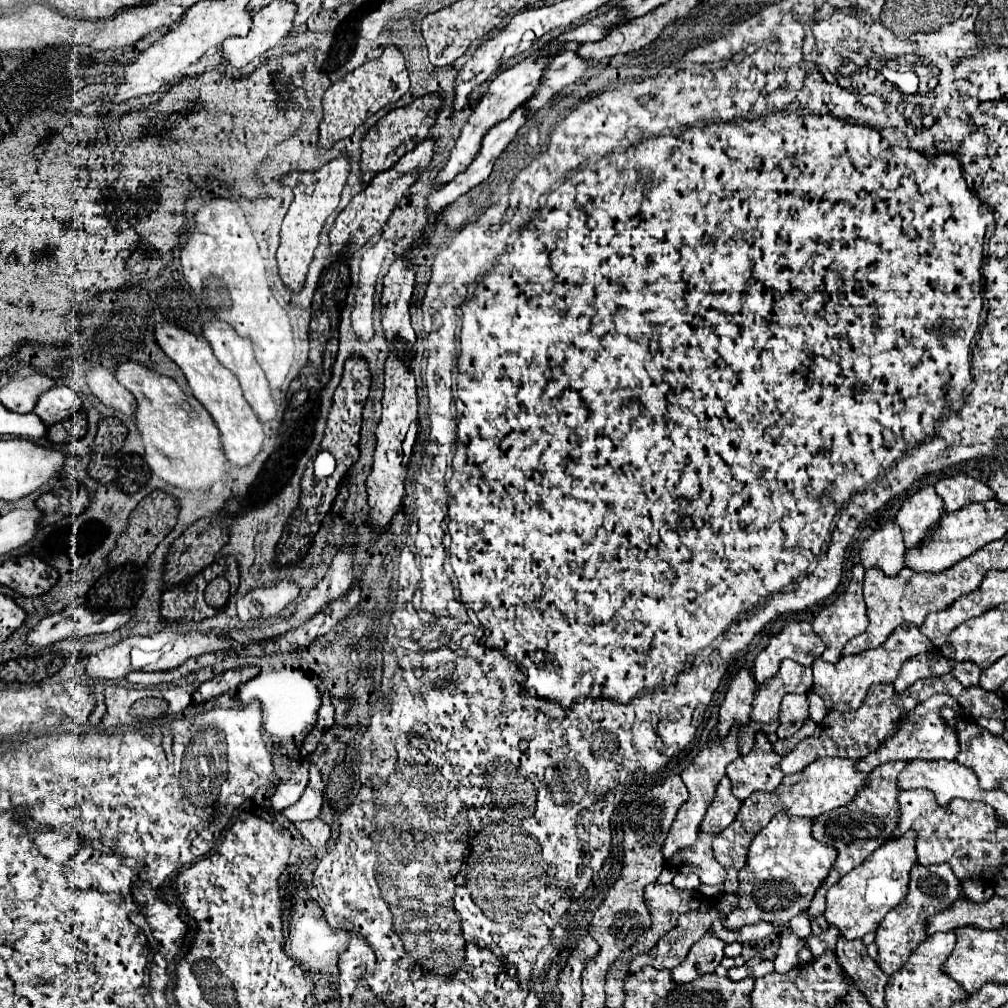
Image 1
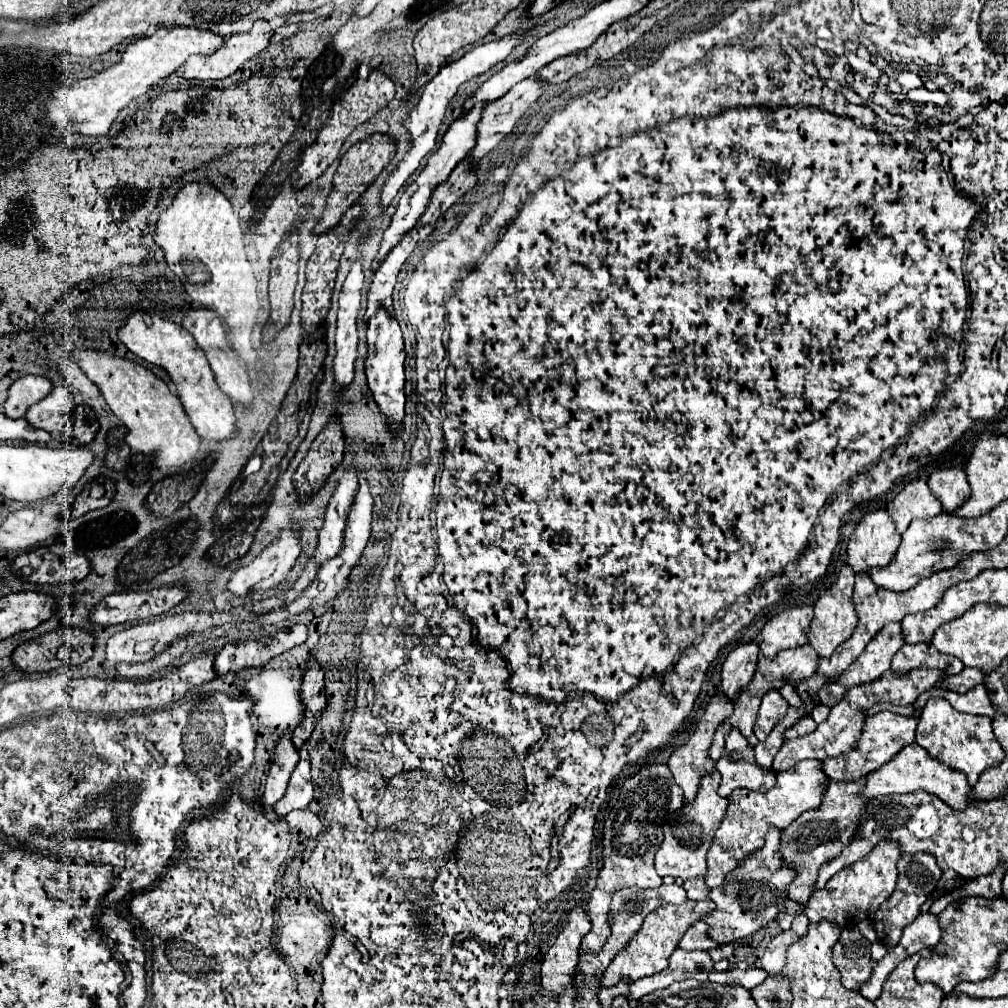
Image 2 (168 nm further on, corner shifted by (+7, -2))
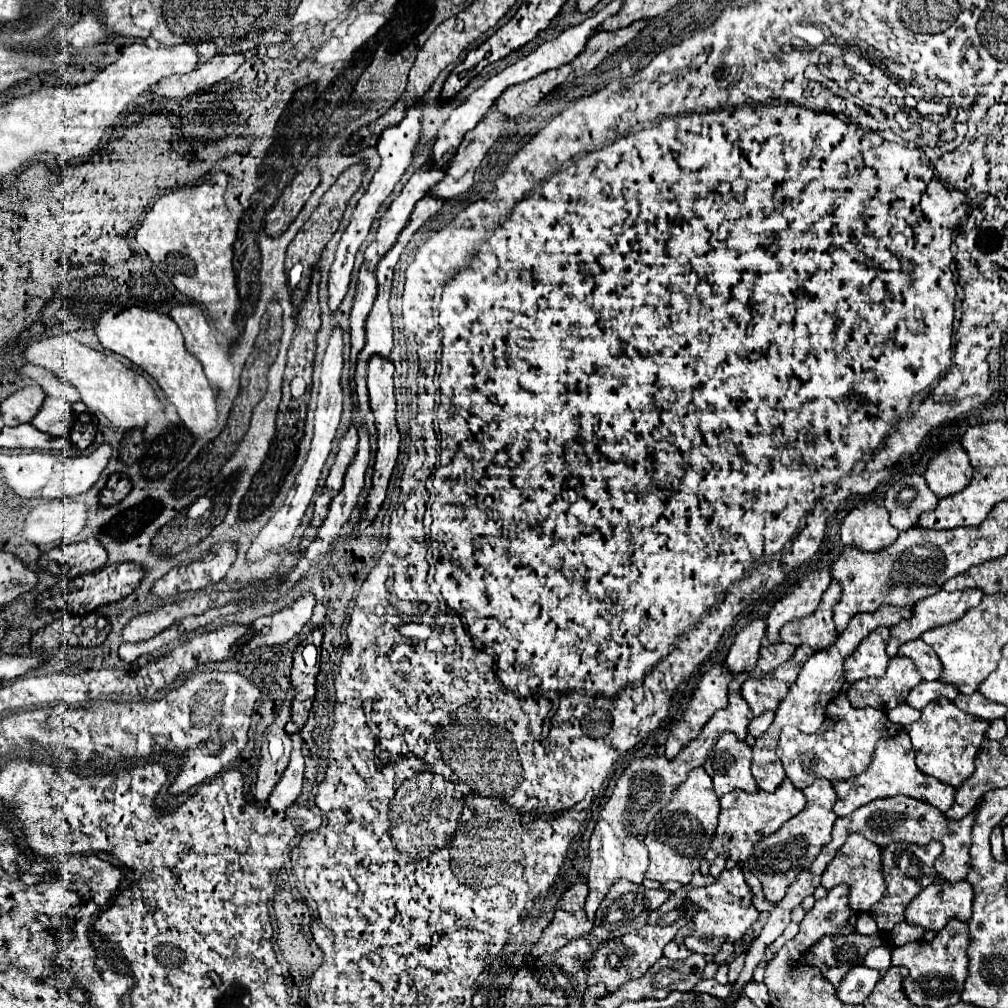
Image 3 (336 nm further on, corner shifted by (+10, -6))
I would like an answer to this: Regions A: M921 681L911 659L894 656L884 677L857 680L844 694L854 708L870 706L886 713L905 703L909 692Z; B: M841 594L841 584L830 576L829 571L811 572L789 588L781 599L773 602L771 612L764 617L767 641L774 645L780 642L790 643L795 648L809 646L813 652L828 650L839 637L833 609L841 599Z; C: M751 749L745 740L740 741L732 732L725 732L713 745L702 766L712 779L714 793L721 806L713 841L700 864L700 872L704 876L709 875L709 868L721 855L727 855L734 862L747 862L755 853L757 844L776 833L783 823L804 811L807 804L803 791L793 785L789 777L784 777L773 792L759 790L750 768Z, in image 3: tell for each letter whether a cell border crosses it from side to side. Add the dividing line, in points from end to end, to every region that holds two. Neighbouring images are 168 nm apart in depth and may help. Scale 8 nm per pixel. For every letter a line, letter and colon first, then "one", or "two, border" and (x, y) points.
A: one
B: two, border (832, 578), (822, 593), (816, 608), (807, 617), (787, 622), (780, 629), (780, 641)
C: two, border (760, 790), (747, 792), (736, 789), (723, 794), (719, 798)

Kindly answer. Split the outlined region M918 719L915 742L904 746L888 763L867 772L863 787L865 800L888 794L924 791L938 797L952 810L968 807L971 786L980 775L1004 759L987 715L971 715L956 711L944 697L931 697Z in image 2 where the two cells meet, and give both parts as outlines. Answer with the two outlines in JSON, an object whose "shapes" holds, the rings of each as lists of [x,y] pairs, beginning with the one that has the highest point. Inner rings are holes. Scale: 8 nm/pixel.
{"shapes":[[[[931,697],[923,707],[918,719],[915,742],[924,748],[929,757],[944,763],[948,768],[956,769],[966,775],[973,786],[980,775],[1004,759],[1004,749],[1000,745],[992,728],[992,721],[987,715],[971,715],[956,711],[944,697]]],[[[916,742],[904,746],[903,750],[896,753],[888,763],[884,763],[879,769],[867,772],[866,782],[863,787],[865,800],[873,797],[880,797],[888,794],[905,794],[916,791],[924,791],[938,797],[952,810],[968,807],[971,800],[969,794],[971,785],[968,783],[966,775],[956,769],[948,768],[944,763],[929,757],[924,748],[920,748]]]]}

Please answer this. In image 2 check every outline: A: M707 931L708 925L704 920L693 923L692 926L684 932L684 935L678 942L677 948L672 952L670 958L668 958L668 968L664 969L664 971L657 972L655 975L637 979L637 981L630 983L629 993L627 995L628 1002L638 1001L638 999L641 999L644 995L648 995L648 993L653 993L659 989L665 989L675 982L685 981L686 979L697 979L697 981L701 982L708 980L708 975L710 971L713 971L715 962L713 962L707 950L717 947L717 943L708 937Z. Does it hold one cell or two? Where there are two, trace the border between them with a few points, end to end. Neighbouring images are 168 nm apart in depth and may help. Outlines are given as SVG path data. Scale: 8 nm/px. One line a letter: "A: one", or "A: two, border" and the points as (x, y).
A: two, border (677, 948), (692, 950), (706, 951)

